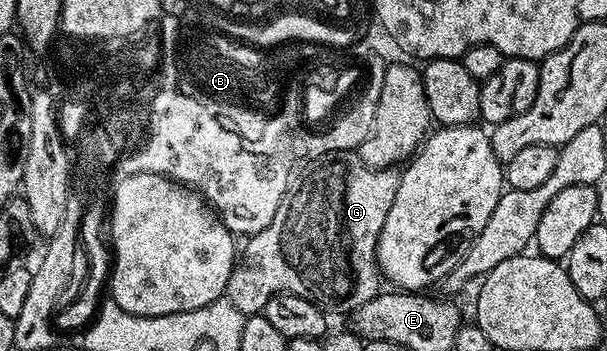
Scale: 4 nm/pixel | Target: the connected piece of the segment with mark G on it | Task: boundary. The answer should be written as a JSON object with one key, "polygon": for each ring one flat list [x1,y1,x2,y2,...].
{"polygon":[[335,151,318,158,322,159,316,160,299,179,297,176,291,182,268,229,251,235,248,249,237,256,228,277,225,298,230,299,244,317,259,314,274,295,304,297,323,309,335,307,349,313,380,293,378,238,396,197,399,172,370,168,353,151]]}

